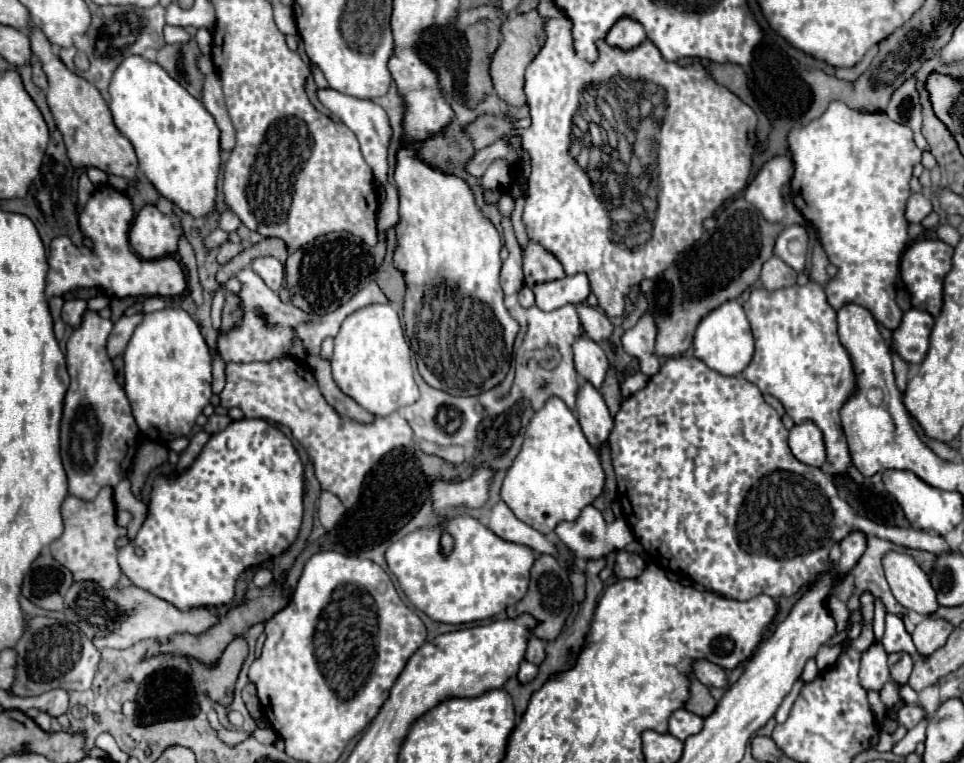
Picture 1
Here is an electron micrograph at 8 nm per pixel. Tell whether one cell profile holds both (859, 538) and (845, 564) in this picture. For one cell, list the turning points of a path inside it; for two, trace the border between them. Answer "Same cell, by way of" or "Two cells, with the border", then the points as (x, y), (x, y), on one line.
Same cell, by way of (857, 548)

